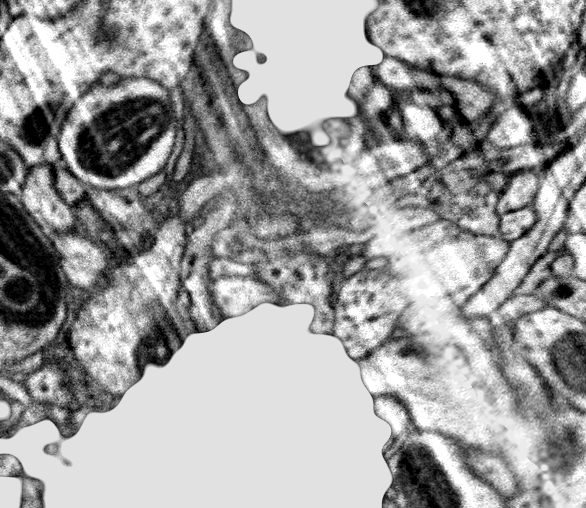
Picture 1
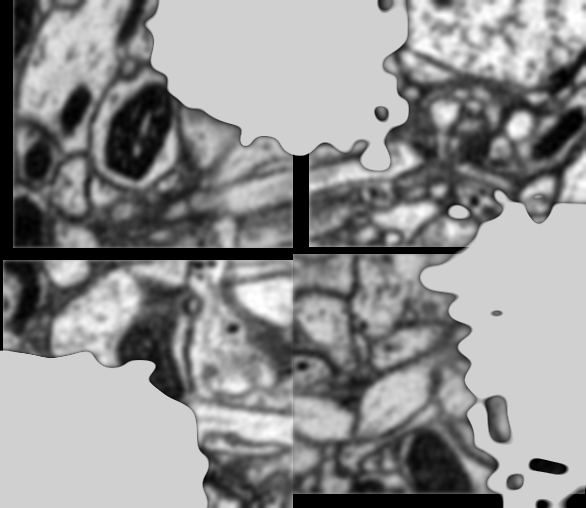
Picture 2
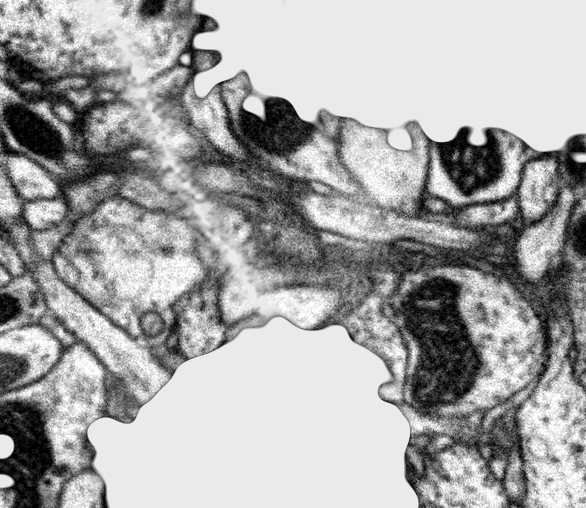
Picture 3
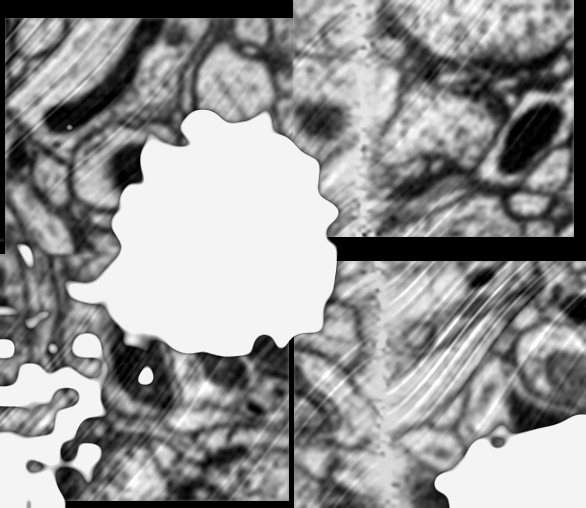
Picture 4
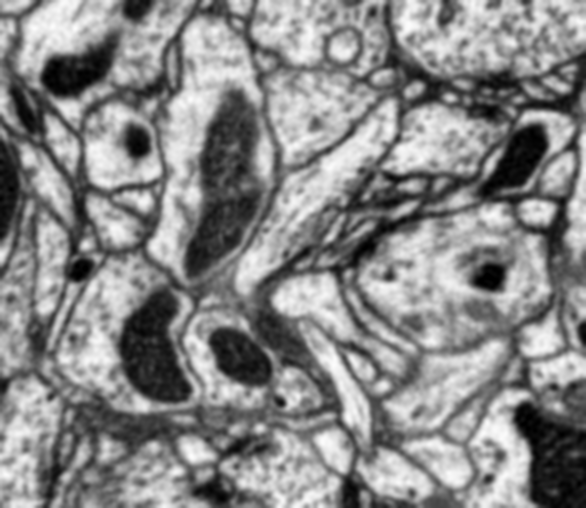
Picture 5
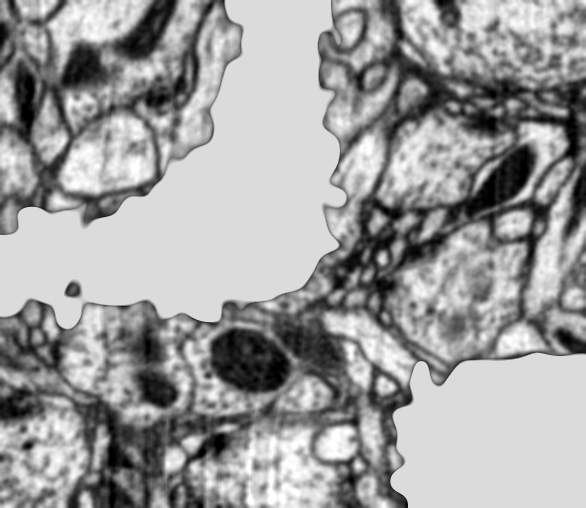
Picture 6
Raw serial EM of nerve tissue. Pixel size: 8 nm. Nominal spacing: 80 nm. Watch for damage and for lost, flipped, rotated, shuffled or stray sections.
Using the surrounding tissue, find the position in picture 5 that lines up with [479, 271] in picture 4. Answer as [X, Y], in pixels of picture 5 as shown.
[481, 267]

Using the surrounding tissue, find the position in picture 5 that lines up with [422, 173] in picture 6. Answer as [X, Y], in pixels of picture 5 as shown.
[432, 150]

